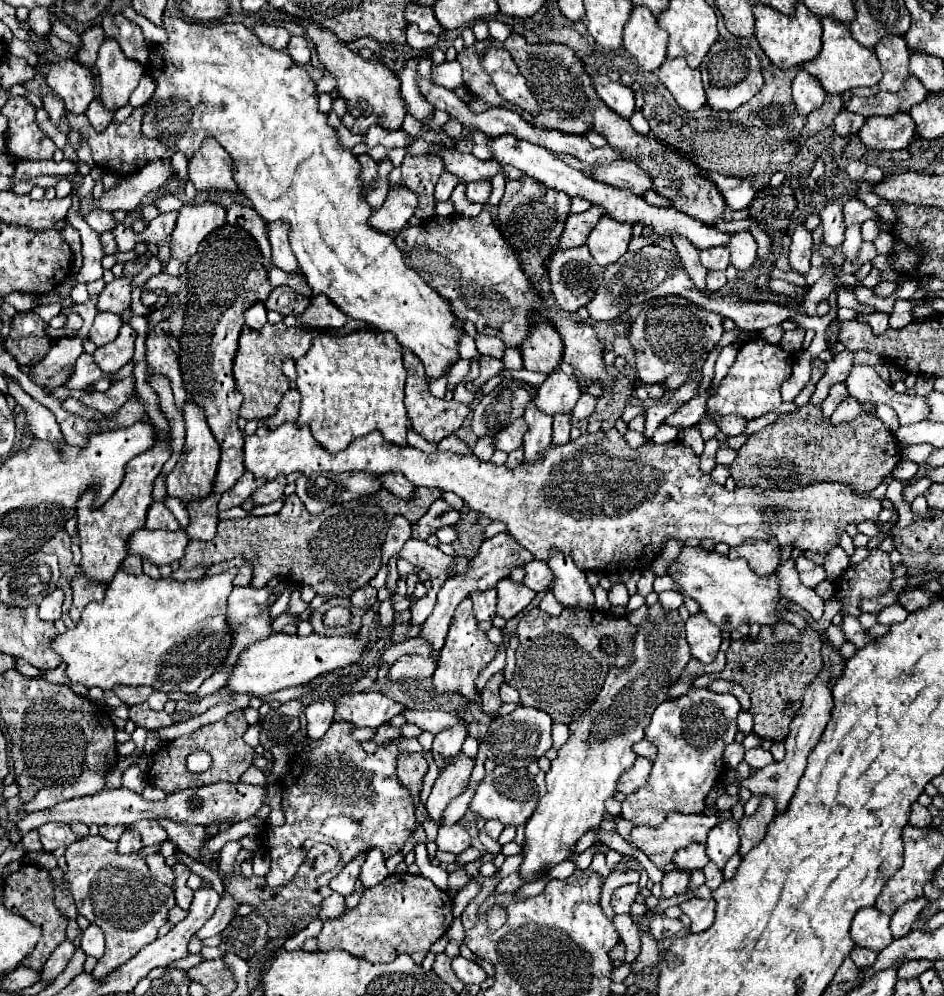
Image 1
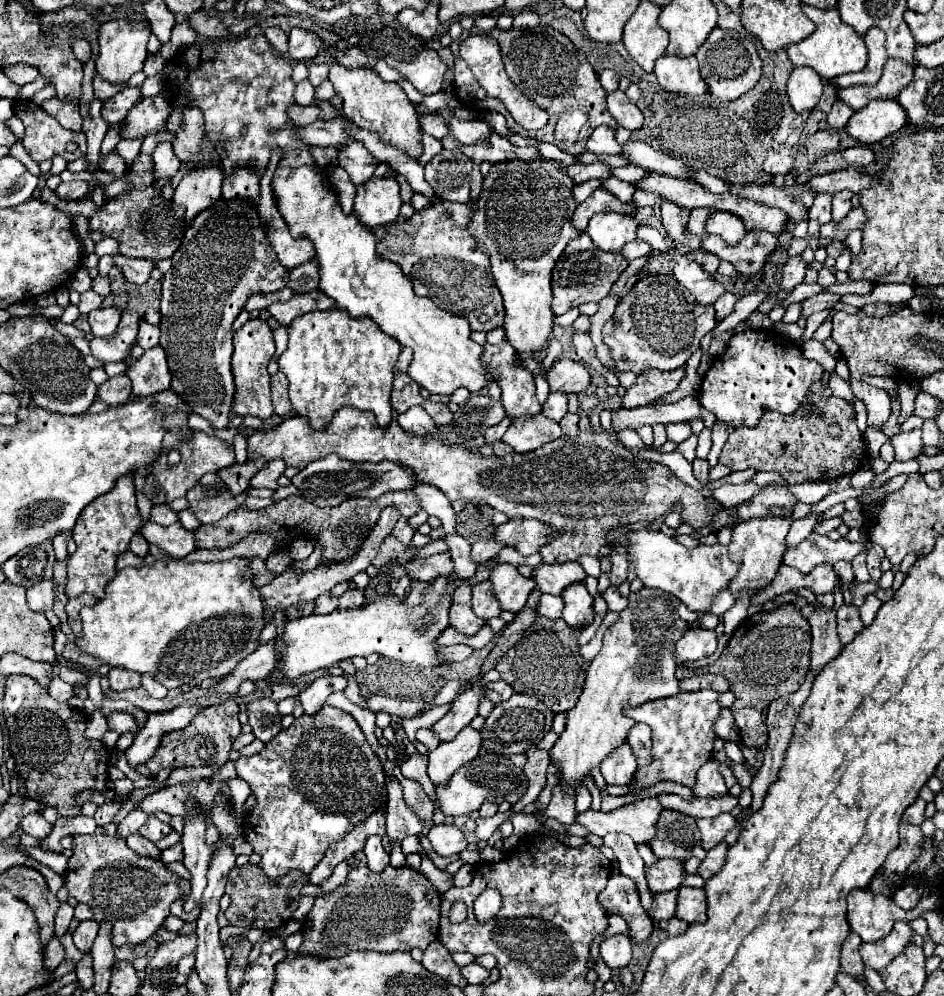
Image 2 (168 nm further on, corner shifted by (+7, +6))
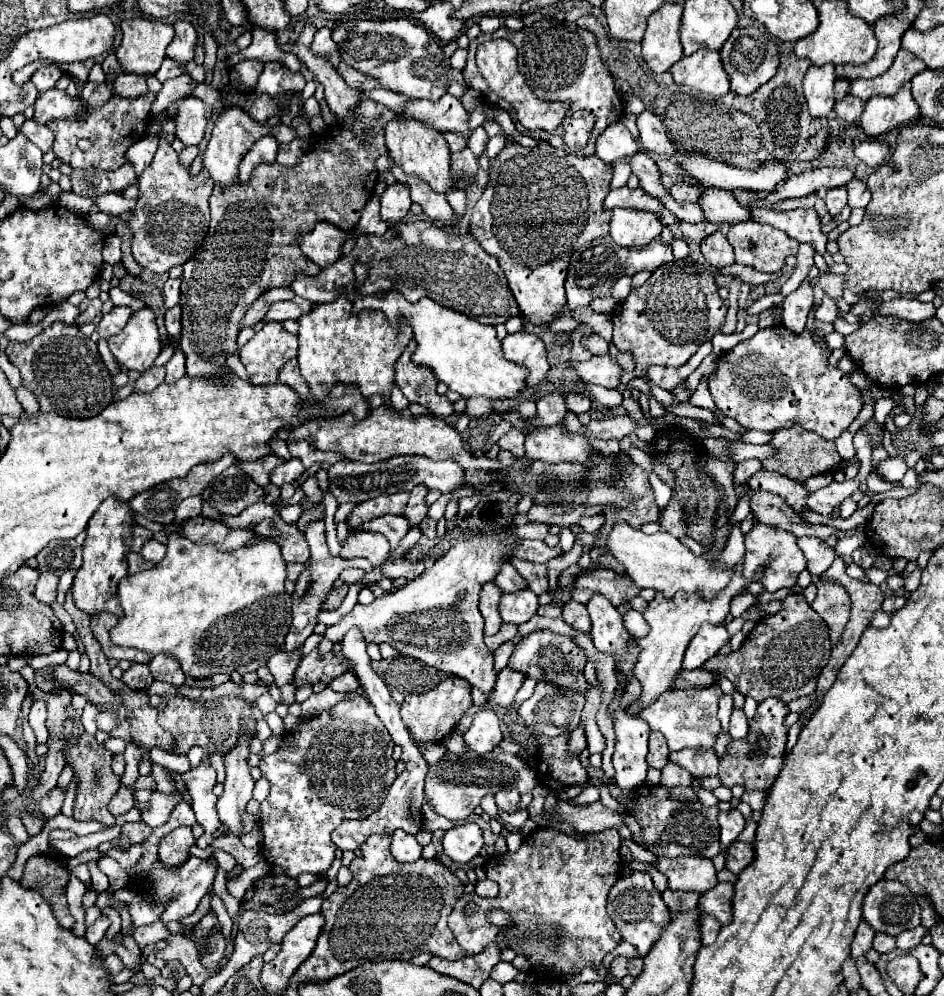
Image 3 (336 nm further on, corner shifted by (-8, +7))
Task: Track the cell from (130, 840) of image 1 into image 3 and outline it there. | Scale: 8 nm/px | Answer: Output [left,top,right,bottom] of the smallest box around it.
[141,792,183,828]

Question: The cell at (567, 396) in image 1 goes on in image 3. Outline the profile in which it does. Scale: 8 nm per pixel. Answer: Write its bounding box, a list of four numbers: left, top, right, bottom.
[573,354,623,388]

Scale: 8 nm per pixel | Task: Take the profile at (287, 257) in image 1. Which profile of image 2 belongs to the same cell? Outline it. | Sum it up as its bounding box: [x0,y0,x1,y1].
[258,153,314,269]

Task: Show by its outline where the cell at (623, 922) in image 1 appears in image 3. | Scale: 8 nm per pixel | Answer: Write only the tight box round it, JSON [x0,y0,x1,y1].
[609,956,629,980]

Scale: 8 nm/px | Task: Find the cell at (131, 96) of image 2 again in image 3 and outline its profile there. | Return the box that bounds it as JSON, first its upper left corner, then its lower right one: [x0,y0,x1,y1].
[151,74,197,116]

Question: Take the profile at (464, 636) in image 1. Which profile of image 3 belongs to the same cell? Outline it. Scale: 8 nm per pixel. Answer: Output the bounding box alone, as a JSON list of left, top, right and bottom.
[479,582,503,636]

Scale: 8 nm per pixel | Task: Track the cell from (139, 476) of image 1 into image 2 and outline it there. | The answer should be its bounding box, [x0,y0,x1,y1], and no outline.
[66,473,142,599]

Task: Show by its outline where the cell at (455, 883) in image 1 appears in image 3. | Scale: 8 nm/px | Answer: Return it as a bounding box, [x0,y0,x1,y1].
[475,880,499,898]

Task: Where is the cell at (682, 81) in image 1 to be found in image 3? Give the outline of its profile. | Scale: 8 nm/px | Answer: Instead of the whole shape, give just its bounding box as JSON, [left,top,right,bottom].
[671,50,729,96]

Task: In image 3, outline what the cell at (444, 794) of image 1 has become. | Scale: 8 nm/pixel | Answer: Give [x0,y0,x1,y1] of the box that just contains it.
[463,710,503,752]

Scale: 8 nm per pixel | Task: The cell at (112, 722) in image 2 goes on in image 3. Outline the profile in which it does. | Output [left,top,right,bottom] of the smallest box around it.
[97,712,117,732]

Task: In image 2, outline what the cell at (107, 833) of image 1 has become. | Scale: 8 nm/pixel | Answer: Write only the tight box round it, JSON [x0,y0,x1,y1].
[94,801,120,827]

